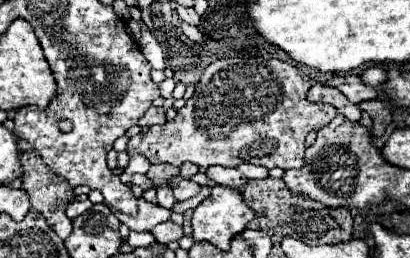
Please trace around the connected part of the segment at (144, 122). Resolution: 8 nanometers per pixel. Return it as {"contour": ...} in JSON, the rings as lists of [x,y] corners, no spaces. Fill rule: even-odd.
{"contour":[[[150,107],[138,121],[140,127],[154,127],[164,123],[164,109],[162,107]]]}

